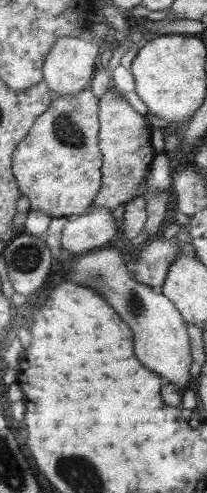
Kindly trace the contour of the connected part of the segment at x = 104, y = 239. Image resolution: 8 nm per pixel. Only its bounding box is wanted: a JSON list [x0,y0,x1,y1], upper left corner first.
[62,209,118,253]

